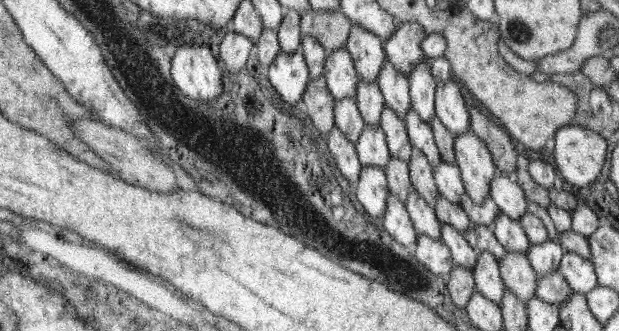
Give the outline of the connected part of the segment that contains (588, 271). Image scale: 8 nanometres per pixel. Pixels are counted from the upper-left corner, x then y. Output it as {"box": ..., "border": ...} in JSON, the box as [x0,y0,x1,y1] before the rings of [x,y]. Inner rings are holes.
{"box":[558,251,599,295],"border":[[[565,251],[558,270],[575,292],[586,295],[599,285],[593,263],[577,253]]]}

